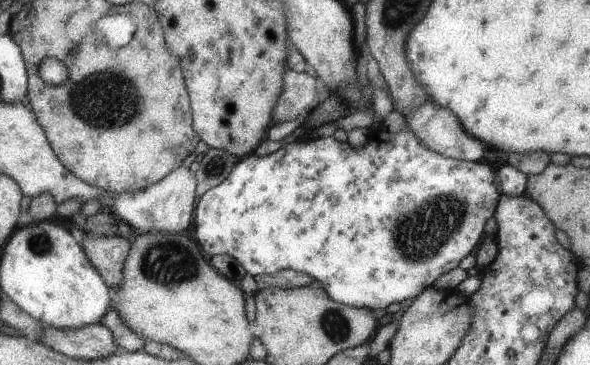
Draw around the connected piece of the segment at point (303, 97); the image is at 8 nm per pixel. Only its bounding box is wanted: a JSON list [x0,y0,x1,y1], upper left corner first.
[272,70,318,123]

